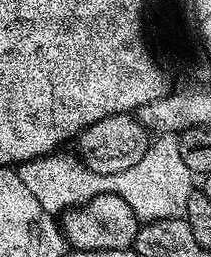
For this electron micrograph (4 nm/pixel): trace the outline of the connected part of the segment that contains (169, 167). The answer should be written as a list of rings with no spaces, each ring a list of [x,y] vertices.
[[[161,136],[150,141],[143,160],[118,174],[96,174],[86,170],[72,153],[61,153],[65,152],[33,158],[16,167],[19,180],[27,184],[35,200],[39,200],[47,213],[54,216],[60,216],[74,206],[81,206],[100,194],[117,194],[127,200],[127,204],[131,204],[135,216],[142,223],[154,222],[160,218],[180,218],[187,208],[187,200],[195,193],[195,175],[189,171],[187,164],[183,164],[177,138],[173,136]]]

